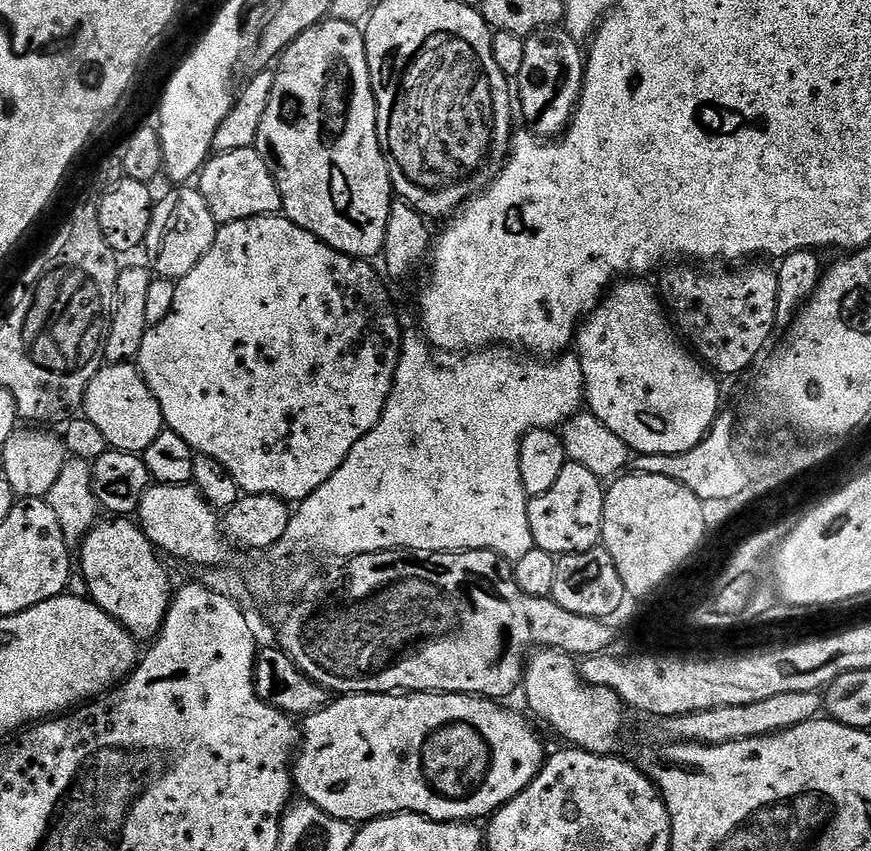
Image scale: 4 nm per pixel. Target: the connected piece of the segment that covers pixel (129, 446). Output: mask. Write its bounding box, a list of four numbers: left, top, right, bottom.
[82,363,166,454]

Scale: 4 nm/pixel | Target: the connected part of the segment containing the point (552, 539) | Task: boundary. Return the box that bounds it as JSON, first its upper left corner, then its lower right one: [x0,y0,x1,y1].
[528,462,604,558]

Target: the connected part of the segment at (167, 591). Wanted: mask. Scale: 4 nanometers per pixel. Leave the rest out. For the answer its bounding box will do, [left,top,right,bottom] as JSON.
[78,518,174,641]

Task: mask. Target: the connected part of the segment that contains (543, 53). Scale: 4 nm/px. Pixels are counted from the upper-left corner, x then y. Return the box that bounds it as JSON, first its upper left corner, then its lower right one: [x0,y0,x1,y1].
[514,27,585,138]

